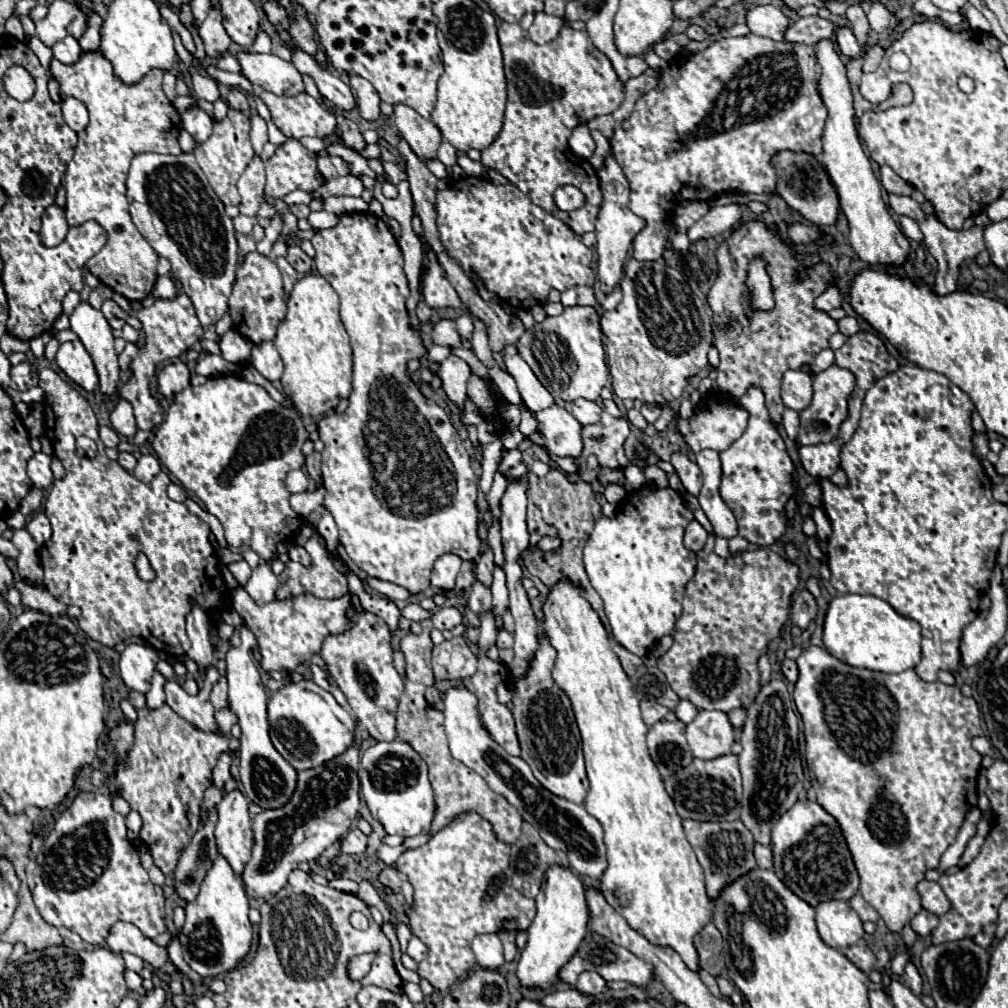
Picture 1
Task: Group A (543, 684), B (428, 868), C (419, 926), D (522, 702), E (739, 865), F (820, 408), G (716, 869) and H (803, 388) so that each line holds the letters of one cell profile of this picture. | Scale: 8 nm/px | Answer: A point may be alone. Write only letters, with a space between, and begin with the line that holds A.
A D
B C
E G
F
H

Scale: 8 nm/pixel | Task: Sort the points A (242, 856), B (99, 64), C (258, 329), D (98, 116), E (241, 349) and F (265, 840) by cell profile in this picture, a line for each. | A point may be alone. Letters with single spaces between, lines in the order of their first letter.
A
B D
C
E
F

